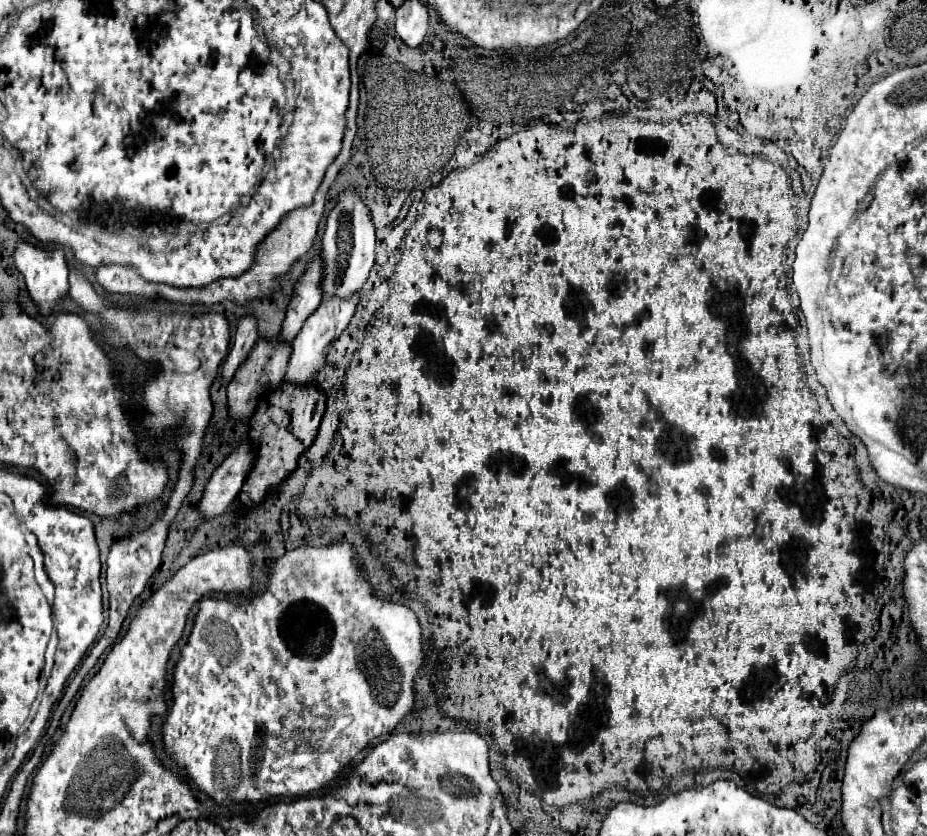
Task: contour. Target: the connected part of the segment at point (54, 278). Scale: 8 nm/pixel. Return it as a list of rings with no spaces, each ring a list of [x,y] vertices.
[[[19,240],[15,246],[15,252],[13,252],[13,258],[15,258],[17,270],[25,276],[25,284],[27,284],[27,290],[31,292],[31,298],[37,302],[41,314],[47,316],[53,310],[53,306],[57,304],[57,300],[69,292],[69,284],[67,284],[69,268],[65,262],[65,252],[61,248],[45,250],[31,242]]]

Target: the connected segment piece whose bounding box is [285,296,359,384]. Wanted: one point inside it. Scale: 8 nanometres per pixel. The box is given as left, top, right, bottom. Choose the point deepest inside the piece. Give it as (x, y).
(324, 326)

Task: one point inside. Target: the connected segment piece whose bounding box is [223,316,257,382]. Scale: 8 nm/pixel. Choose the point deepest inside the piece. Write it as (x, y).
(246, 334)

